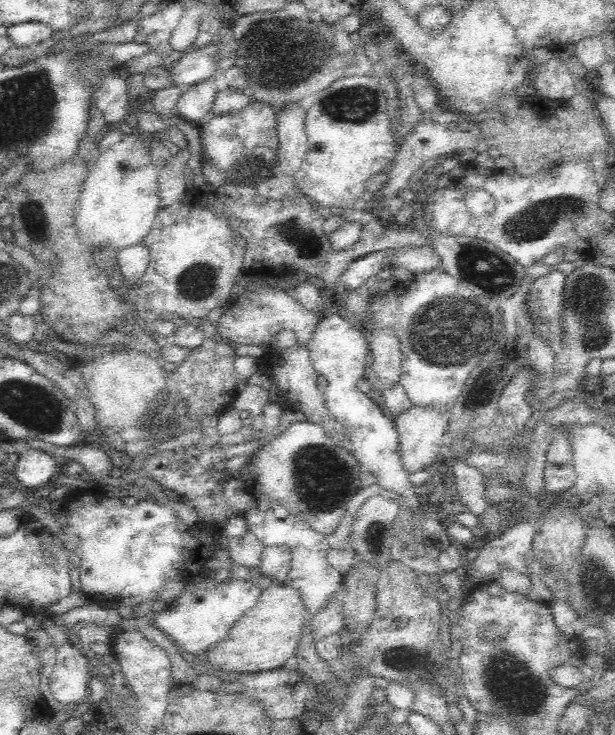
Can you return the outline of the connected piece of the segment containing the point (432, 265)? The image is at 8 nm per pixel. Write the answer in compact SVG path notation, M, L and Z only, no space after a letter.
M405 246L386 251L391 265L406 268L415 275L430 272L441 264L441 258L430 246Z

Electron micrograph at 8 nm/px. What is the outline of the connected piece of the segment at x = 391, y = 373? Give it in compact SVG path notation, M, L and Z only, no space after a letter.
M378 330L368 335L369 354L374 361L371 368L376 372L383 391L399 384L401 377L402 353L400 340L389 330Z

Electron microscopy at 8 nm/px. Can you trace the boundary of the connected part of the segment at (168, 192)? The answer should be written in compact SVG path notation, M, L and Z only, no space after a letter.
M188 147L180 149L177 154L170 155L167 163L159 169L159 196L161 208L166 208L174 202L182 200L186 192L186 172L190 152Z

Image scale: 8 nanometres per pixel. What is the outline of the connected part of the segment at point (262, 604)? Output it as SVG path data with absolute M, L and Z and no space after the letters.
M270 584L261 593L258 604L237 620L220 642L207 648L199 660L222 673L244 675L283 668L295 653L303 626L311 615L302 603L302 596L287 585Z

